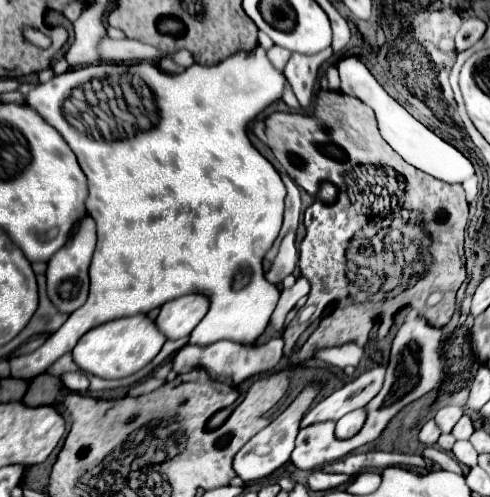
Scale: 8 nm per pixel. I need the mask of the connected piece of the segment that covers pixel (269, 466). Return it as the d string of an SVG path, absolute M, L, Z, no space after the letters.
M308 384L305 388L294 398L294 402L280 414L276 416L276 420L272 420L264 430L260 430L254 438L250 438L240 452L234 456L234 470L242 480L258 480L264 478L268 474L272 474L276 468L280 468L284 462L288 462L290 452L294 448L294 438L300 430L300 420L302 416L308 412L308 408L312 406L314 398L318 396L321 386L318 384Z

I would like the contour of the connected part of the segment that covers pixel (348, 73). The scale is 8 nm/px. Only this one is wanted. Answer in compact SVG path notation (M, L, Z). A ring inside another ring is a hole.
M346 56L338 62L338 70L340 70L340 80L342 80L342 88L340 92L360 98L364 104L372 106L376 112L376 118L382 120L382 138L412 166L416 166L418 170L444 180L448 184L460 184L468 178L472 178L474 166L472 162L454 146L450 146L448 142L444 142L440 136L436 136L432 130L424 128L420 122L414 120L414 116L410 116L408 110L400 110L402 106L376 82L376 78L370 74L370 70L356 58L356 56Z

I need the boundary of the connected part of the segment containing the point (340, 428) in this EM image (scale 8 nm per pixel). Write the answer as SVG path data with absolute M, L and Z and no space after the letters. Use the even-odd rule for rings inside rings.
M354 410L354 412L348 412L344 418L340 418L336 422L336 438L344 440L344 438L352 438L364 424L366 420L366 412L364 410Z

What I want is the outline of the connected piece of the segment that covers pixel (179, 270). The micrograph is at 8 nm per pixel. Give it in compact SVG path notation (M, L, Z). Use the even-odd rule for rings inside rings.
M258 46L252 52L236 52L214 66L194 64L184 72L173 75L162 73L151 62L140 62L138 76L156 96L159 120L154 128L112 142L94 140L78 132L62 116L62 102L70 96L70 90L82 86L90 78L96 78L96 94L100 102L108 104L112 116L122 116L122 128L126 136L132 132L132 124L140 120L140 104L136 104L136 100L124 100L124 74L108 74L100 78L100 72L100 66L64 72L44 84L38 84L26 98L26 102L34 106L34 110L48 124L52 124L74 150L88 178L90 196L86 200L86 208L98 226L98 246L90 266L90 296L86 304L74 310L62 328L54 332L38 350L10 360L10 374L26 380L46 372L46 368L64 352L70 352L80 336L90 328L114 318L140 312L146 314L152 308L158 308L160 304L188 292L200 292L208 296L212 304L208 316L204 316L204 320L192 331L189 344L206 346L214 344L216 340L254 344L268 326L280 296L280 290L274 284L268 284L264 278L262 258L272 248L282 228L286 186L276 168L252 146L246 134L247 120L252 122L256 114L282 96L282 72L268 62L264 48Z

